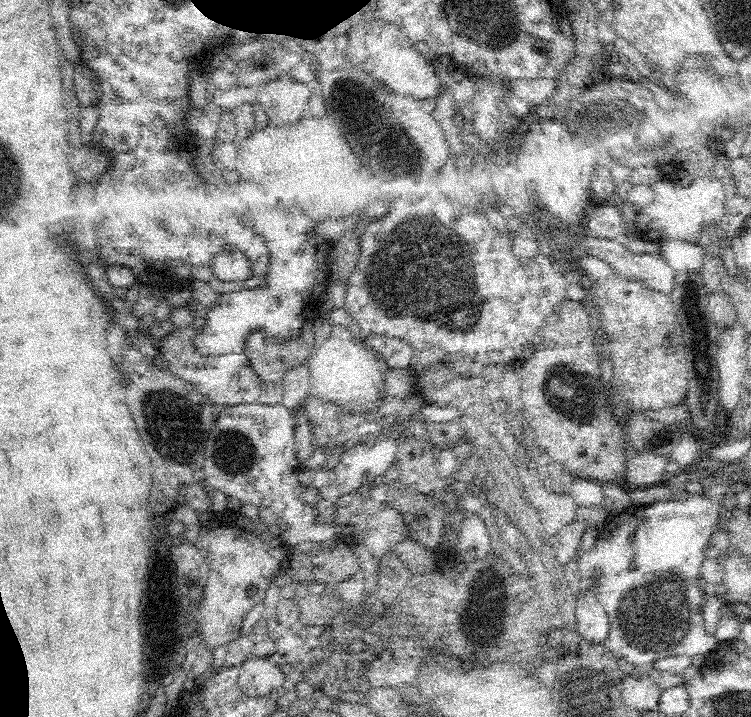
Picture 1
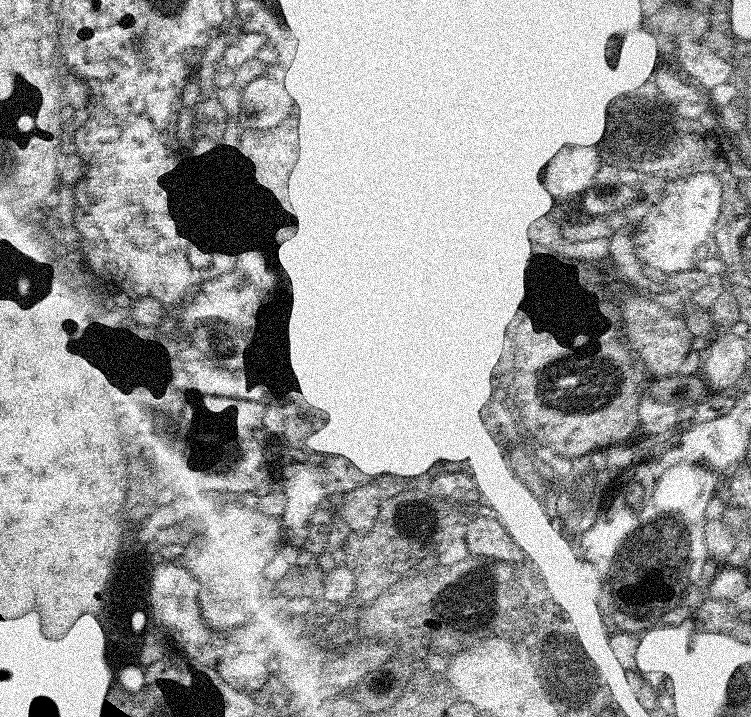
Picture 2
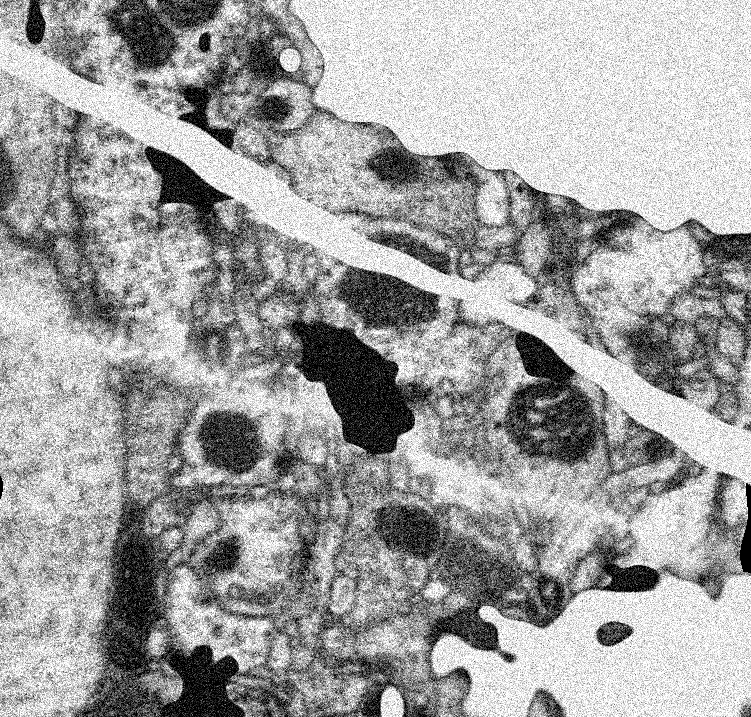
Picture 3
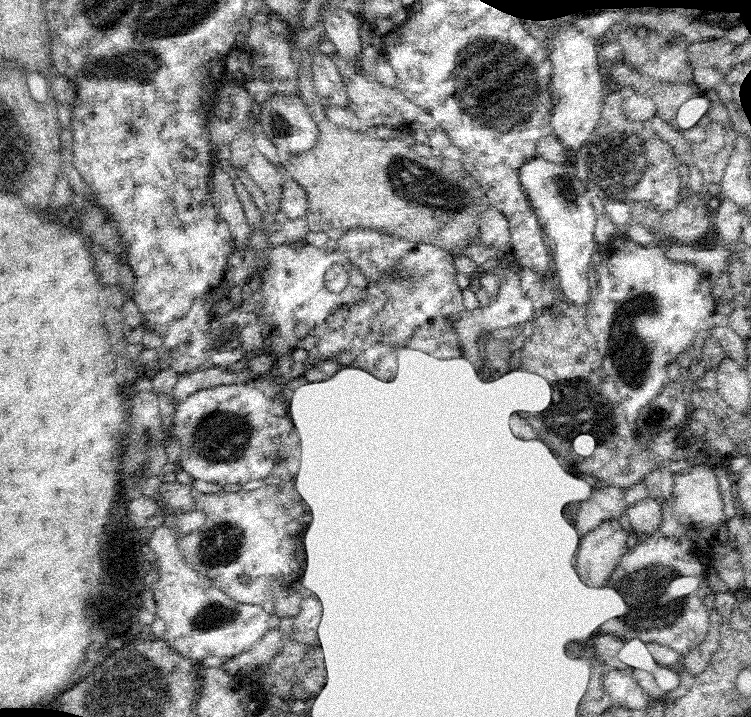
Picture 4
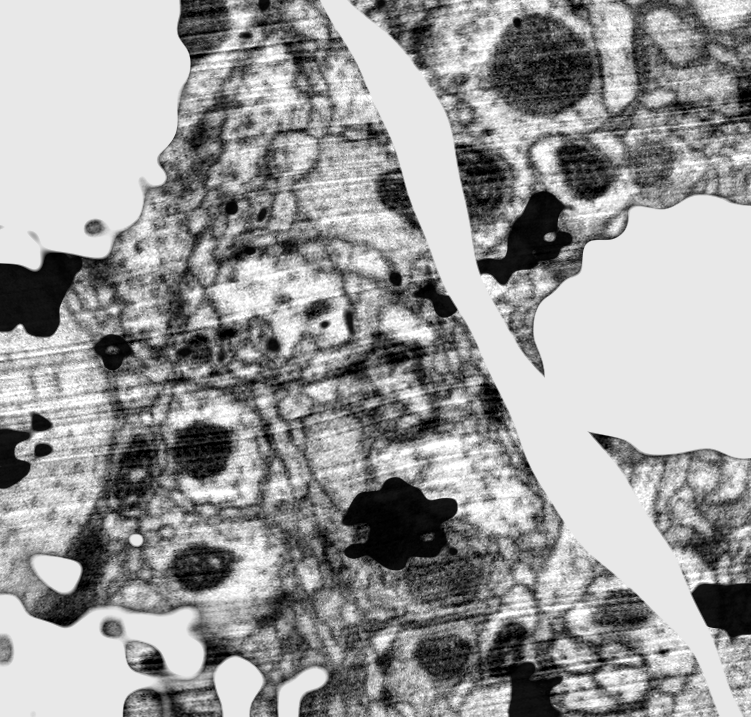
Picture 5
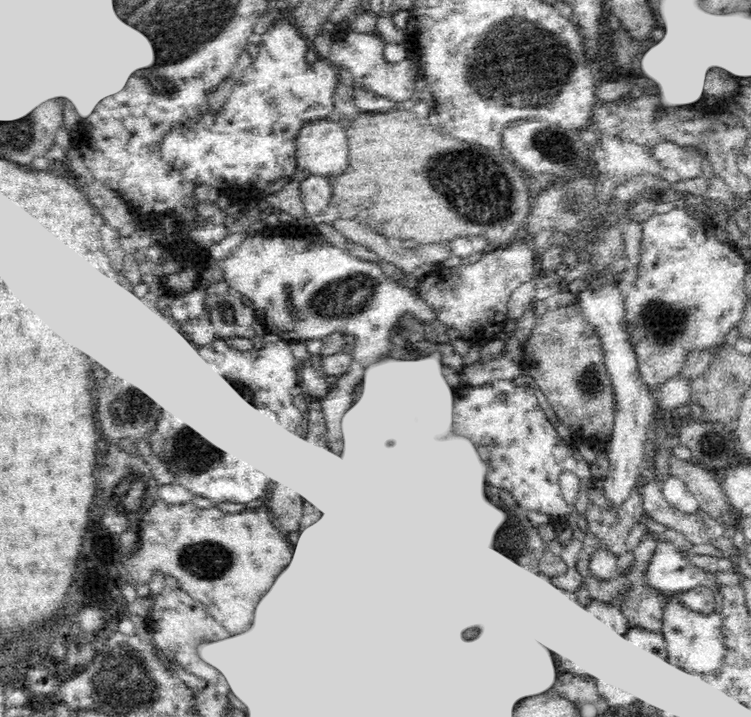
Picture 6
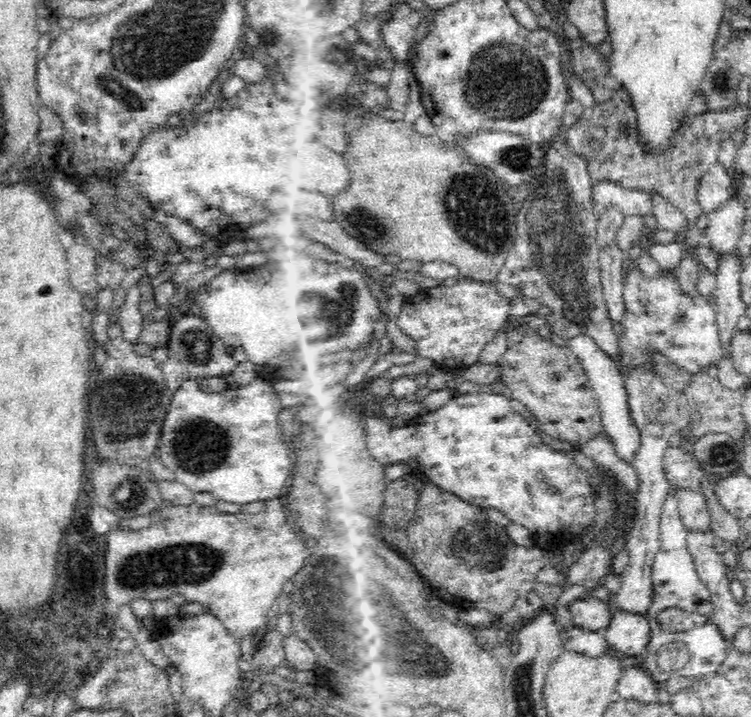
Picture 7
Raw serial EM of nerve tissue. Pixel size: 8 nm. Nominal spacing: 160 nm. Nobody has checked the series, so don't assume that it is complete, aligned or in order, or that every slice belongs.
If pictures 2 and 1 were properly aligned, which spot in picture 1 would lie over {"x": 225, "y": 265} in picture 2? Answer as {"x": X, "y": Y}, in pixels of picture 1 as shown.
{"x": 265, "y": 273}

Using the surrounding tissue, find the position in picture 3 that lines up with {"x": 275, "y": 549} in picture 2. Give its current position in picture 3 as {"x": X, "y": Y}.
{"x": 290, "y": 553}

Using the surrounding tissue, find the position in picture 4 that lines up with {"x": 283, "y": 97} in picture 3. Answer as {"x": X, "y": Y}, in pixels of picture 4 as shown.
{"x": 283, "y": 100}

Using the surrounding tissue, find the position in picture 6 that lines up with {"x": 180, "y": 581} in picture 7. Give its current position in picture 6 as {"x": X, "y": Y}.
{"x": 177, "y": 580}

